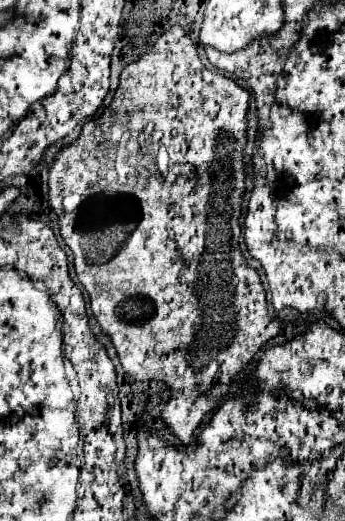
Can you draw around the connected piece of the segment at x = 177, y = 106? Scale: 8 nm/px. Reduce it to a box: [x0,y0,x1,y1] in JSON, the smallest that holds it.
[49,26,283,446]

